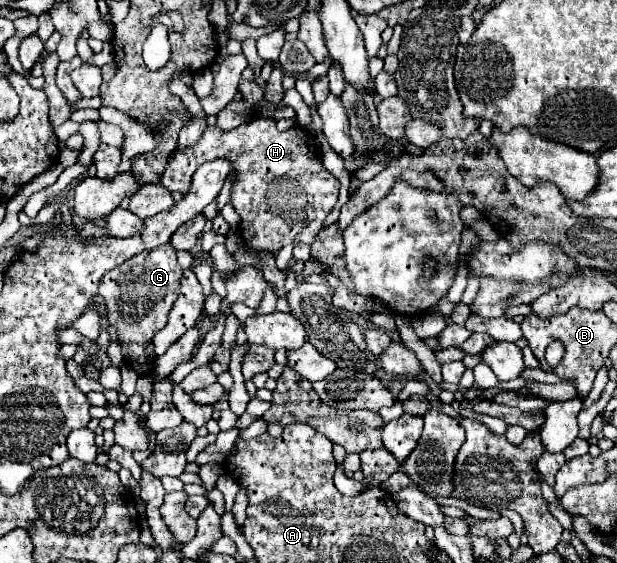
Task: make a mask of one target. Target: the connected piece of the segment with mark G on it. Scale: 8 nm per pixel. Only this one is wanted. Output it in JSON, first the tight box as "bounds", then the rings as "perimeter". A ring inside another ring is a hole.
{"bounds":[100,243,182,375],"perimeter":[[[164,243],[164,247],[134,255],[120,267],[108,271],[100,281],[100,295],[110,311],[108,323],[118,329],[126,363],[140,375],[152,373],[152,367],[148,367],[150,357],[146,355],[144,347],[168,323],[168,313],[180,291],[180,277],[182,267],[176,261],[176,251],[170,243]]]}

